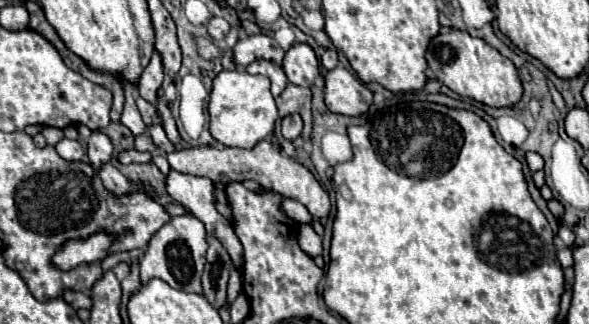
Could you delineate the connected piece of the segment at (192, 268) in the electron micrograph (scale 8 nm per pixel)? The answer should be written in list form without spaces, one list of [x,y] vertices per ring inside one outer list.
[[[193,214],[171,216],[167,224],[163,224],[155,236],[151,236],[145,254],[139,258],[141,268],[141,282],[145,284],[151,278],[161,278],[173,288],[183,288],[187,292],[201,292],[201,272],[205,264],[207,252],[207,232],[201,220]]]

